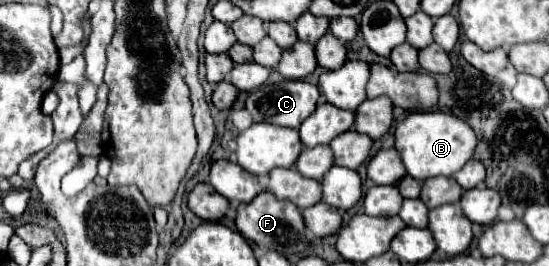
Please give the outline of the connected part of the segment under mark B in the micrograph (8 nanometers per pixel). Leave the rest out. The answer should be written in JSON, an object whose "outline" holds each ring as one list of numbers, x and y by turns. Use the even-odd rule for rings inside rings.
{"outline":[[442,111,412,113,398,123,394,135,396,135,396,149,402,155,406,171,418,181,426,181,438,175,452,177,474,155,478,143,472,127,466,125,466,121]]}

